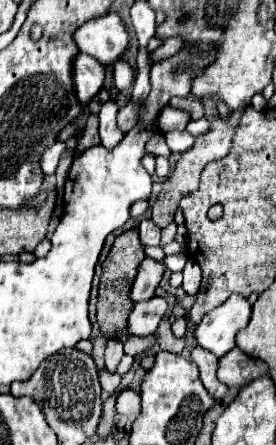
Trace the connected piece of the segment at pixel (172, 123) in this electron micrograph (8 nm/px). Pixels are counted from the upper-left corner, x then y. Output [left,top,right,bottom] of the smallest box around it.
[158,107,190,133]

